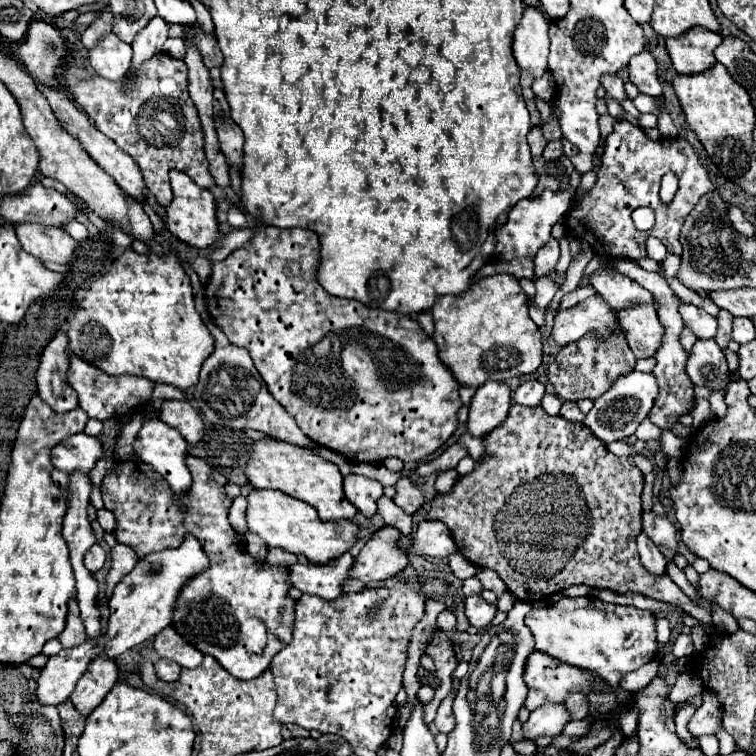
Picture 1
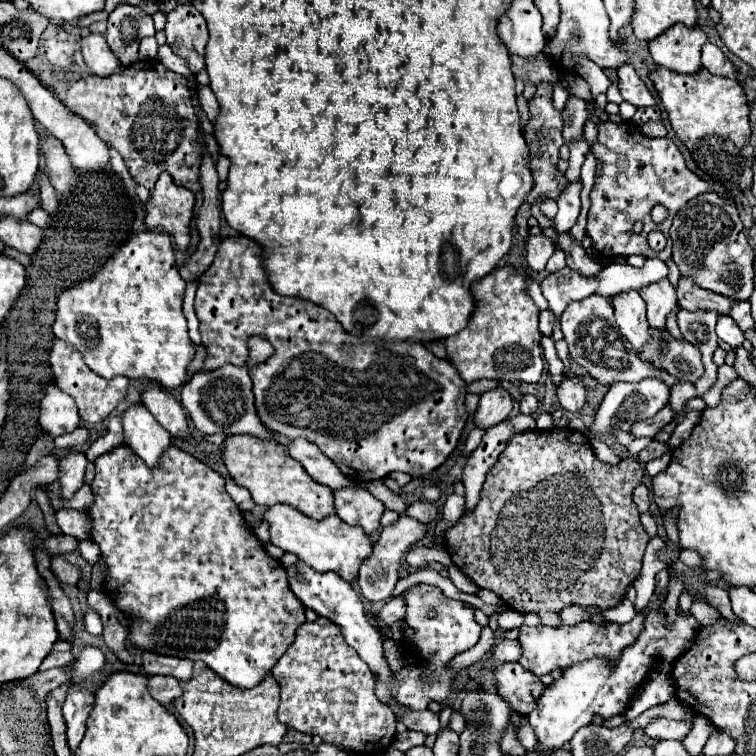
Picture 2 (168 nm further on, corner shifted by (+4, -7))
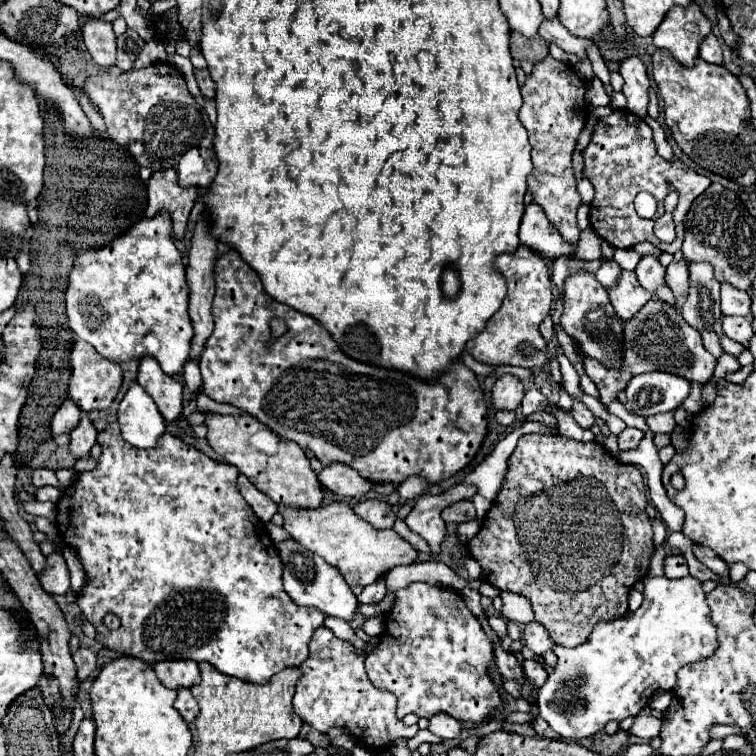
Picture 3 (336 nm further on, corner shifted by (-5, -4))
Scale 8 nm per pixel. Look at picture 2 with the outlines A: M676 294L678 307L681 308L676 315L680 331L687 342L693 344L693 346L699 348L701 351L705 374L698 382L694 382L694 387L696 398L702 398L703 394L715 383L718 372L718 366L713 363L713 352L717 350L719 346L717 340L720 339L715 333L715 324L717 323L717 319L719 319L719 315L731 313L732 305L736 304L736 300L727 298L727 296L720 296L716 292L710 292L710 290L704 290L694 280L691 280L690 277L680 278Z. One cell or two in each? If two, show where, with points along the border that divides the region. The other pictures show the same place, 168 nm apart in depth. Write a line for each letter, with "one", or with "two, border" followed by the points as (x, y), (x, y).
A: two, border (681, 309), (695, 310), (697, 308), (705, 308), (713, 310), (718, 315)

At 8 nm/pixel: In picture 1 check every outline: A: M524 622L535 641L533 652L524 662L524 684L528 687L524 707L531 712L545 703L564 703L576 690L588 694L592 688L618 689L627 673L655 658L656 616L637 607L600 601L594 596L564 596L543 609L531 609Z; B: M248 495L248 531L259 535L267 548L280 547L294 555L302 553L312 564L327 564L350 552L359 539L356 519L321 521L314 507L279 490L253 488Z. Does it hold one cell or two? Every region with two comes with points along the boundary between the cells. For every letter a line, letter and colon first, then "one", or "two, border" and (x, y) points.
A: two, border (534, 650), (545, 652), (563, 663), (582, 668), (596, 676), (610, 688)
B: one

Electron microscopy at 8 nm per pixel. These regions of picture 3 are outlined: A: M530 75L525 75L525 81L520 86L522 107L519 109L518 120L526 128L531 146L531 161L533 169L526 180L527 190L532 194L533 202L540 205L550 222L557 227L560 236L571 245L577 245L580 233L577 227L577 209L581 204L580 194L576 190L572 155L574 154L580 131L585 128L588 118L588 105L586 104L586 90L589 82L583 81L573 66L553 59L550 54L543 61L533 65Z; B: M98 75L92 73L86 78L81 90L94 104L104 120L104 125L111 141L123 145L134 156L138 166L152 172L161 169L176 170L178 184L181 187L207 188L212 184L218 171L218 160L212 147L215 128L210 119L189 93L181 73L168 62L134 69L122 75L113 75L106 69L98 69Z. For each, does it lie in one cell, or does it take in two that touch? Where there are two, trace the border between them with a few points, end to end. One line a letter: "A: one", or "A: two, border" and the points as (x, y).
A: one
B: one

